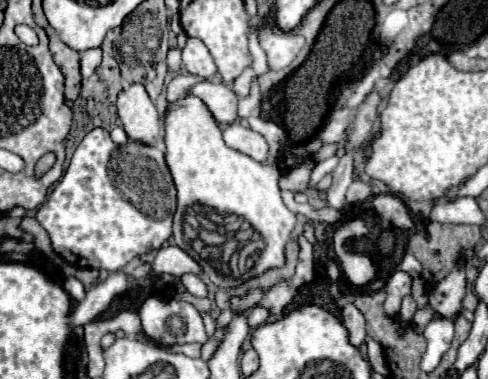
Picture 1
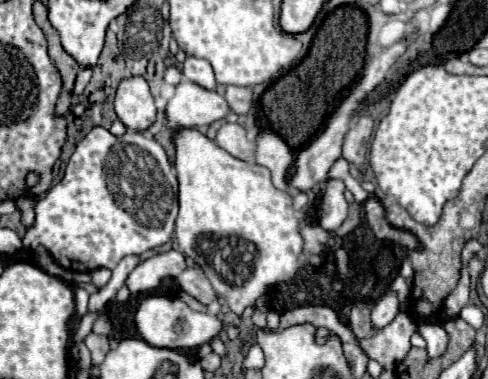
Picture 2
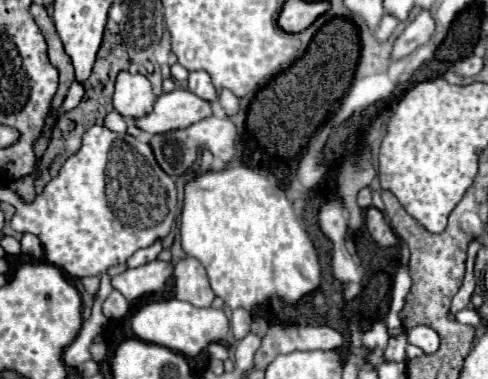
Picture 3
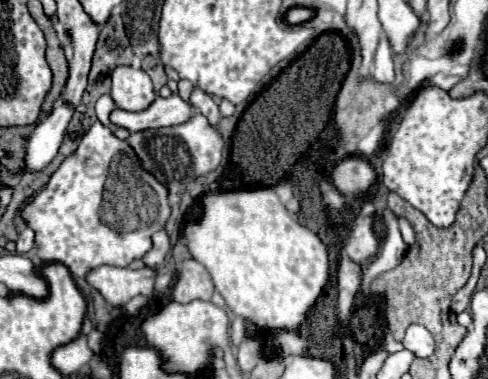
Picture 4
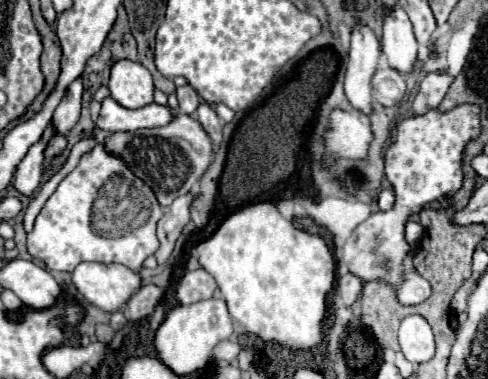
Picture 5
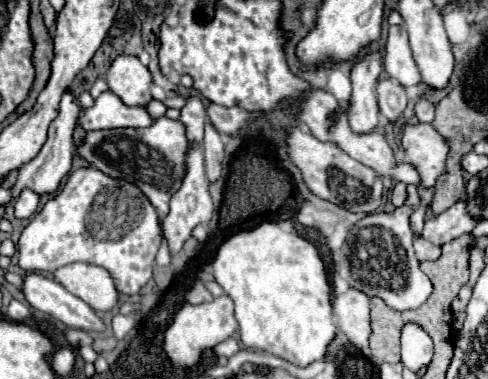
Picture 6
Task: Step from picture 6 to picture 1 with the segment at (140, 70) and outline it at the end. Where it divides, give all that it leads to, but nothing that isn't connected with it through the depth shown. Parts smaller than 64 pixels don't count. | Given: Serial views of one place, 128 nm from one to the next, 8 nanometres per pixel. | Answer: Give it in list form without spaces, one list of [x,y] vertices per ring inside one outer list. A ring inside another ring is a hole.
[[[132,84],[118,94],[118,116],[130,140],[156,146],[162,142],[160,116],[142,84]]]

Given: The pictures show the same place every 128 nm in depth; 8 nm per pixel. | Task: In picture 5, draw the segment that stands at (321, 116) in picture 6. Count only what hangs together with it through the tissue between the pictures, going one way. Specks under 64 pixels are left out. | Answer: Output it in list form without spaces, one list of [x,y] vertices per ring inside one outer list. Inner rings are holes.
[[[334,110],[330,116],[330,132],[324,136],[324,140],[330,152],[344,158],[362,160],[366,158],[368,144],[372,140],[370,124],[366,116],[358,114],[356,110]],[[408,222],[406,224],[406,228],[404,228],[404,234],[406,234],[406,242],[412,246],[412,248],[416,248],[418,246],[418,242],[420,242],[420,238],[422,238],[422,226],[418,224],[418,222]]]

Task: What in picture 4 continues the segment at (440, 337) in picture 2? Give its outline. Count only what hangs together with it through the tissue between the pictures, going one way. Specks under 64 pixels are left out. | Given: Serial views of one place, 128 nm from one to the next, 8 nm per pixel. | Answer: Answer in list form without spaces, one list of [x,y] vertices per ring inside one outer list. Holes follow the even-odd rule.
[[[412,324],[406,330],[406,336],[404,336],[402,344],[404,344],[406,350],[414,352],[418,358],[428,358],[434,352],[434,338],[432,338],[432,334],[420,324]]]

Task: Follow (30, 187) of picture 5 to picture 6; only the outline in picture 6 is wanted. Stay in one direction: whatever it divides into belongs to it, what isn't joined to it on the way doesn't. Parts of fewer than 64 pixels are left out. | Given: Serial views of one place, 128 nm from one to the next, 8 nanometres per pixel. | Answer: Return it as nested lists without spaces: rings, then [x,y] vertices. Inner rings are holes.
[[[24,188],[18,196],[18,202],[14,204],[16,218],[30,218],[38,206],[38,196],[30,188]]]

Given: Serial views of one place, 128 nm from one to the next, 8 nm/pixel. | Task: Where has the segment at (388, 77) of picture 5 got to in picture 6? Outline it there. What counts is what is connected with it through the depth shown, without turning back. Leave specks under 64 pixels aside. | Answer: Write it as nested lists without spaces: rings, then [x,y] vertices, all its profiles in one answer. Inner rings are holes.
[[[382,78],[382,80],[378,80],[376,94],[378,94],[380,112],[382,112],[390,122],[396,122],[398,116],[402,114],[402,110],[406,108],[406,104],[408,104],[406,88],[404,88],[398,80]]]

